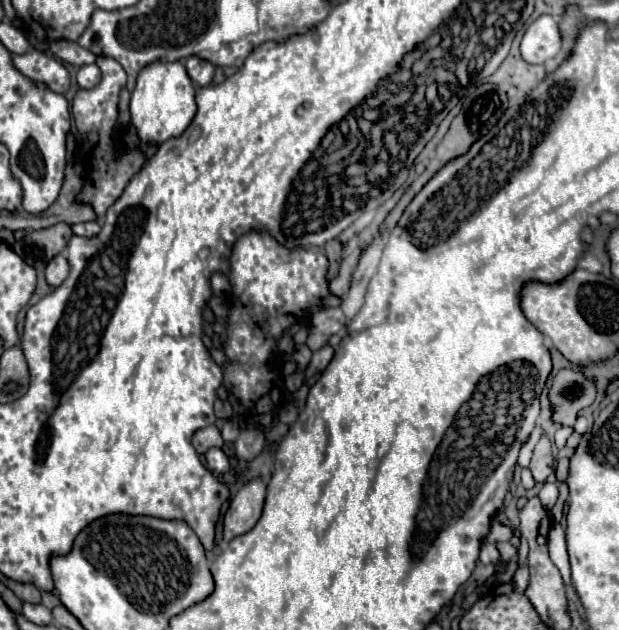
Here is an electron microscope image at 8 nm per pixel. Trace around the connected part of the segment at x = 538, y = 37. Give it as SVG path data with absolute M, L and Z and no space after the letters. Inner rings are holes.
M540 16L534 20L520 44L522 58L528 64L544 64L548 58L554 58L562 48L562 34L552 16Z

